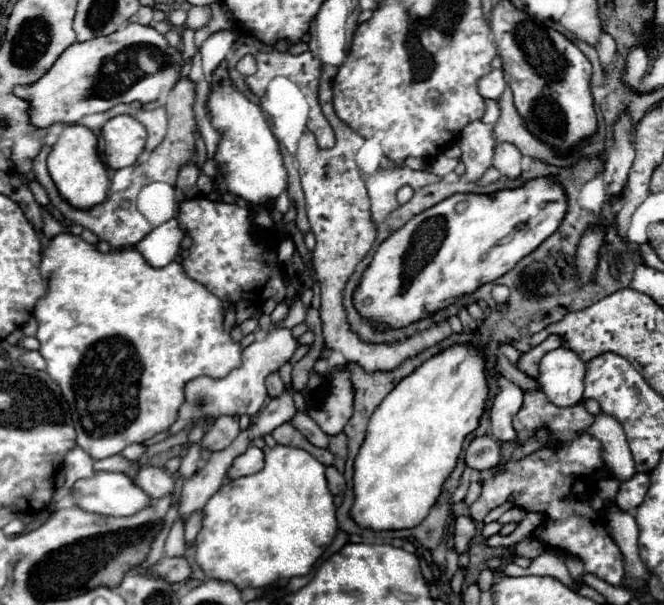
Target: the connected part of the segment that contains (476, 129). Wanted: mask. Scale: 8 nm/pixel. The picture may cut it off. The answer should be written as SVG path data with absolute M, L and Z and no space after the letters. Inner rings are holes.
M473 121L461 131L457 143L463 151L461 161L467 167L463 177L467 181L479 181L483 173L491 167L493 151L497 145L493 137L493 125L485 125L483 121Z

